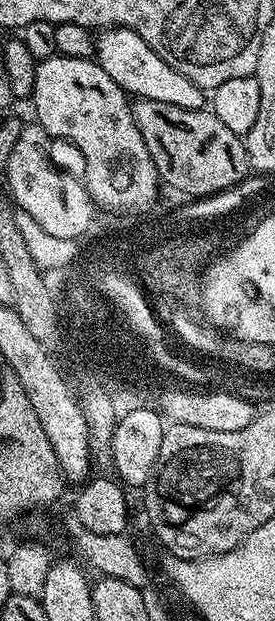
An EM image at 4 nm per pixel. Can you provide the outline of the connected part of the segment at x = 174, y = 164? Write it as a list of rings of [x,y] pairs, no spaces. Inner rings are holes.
[[[135,99],[132,104],[134,117],[136,118],[136,126],[140,130],[140,134],[144,138],[144,144],[148,146],[148,154],[152,154],[152,162],[158,171],[159,181],[163,185],[166,184],[170,188],[175,188],[178,192],[183,192],[187,198],[201,198],[214,194],[215,192],[224,191],[226,188],[232,188],[238,185],[242,180],[246,179],[251,171],[250,159],[246,153],[246,146],[243,137],[232,134],[232,130],[228,130],[228,126],[224,126],[224,122],[220,122],[220,118],[216,118],[216,114],[212,110],[184,110],[184,106],[168,106],[168,102],[152,102],[151,100]]]

